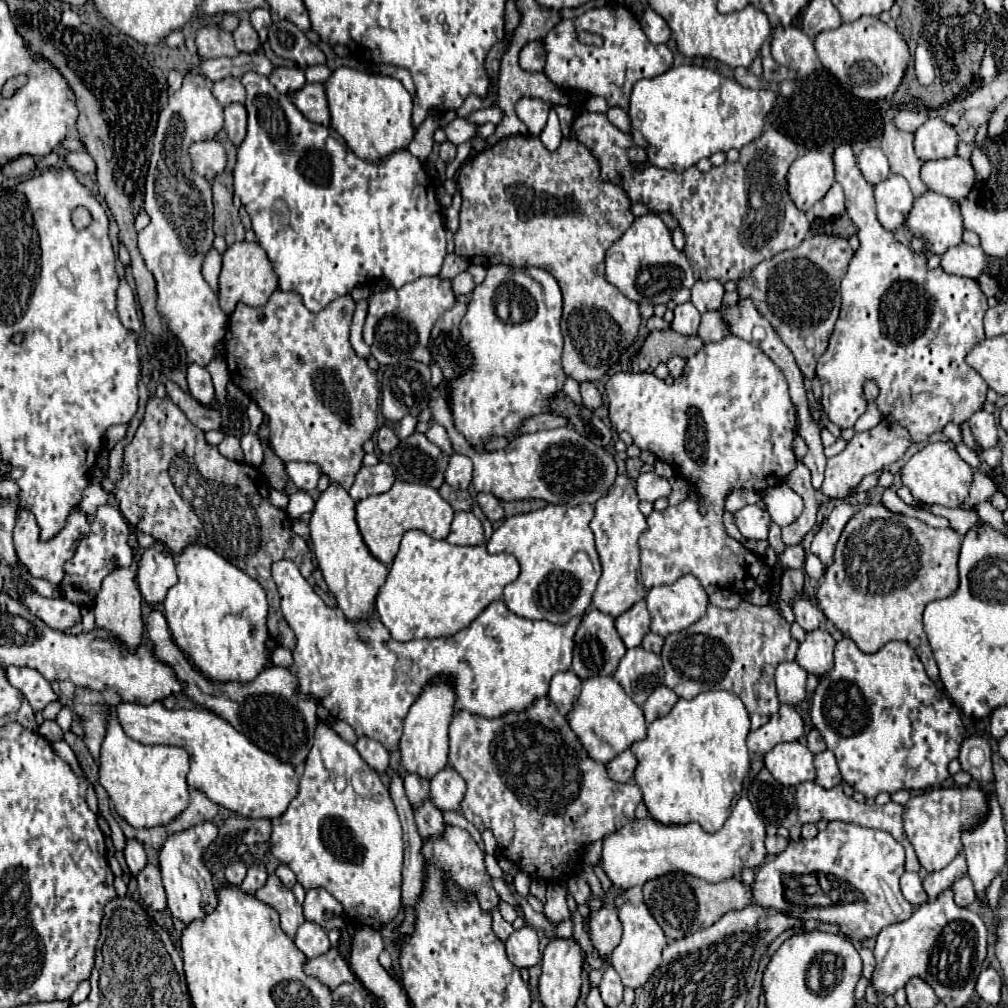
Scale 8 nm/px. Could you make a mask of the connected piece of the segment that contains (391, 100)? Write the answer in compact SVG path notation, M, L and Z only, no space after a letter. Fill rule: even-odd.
M340 67L330 75L324 87L332 127L358 157L378 161L384 155L390 155L392 151L406 149L406 145L412 141L412 95L404 89L398 79Z

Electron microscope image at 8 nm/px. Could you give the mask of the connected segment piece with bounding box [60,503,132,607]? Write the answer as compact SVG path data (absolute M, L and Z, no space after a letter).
M106 503L96 509L94 517L90 519L90 533L78 543L74 557L70 561L66 561L66 565L64 565L66 575L60 583L60 593L64 599L68 599L74 605L88 605L88 607L94 605L102 579L112 571L112 565L114 565L112 557L116 557L118 563L124 567L128 567L132 563L132 551L126 543L128 529L130 527L128 527L126 519L114 505Z

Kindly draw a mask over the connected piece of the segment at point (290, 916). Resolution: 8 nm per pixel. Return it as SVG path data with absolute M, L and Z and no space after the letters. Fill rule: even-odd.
M270 875L266 885L262 889L258 889L254 895L262 903L268 903L270 907L274 907L278 911L282 931L288 937L294 937L296 929L302 925L302 921L306 921L302 907L296 903L292 891L288 887L284 887L282 881L278 881L276 875Z

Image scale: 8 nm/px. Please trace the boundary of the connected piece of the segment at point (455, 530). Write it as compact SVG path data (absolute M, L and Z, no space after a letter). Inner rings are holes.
M460 511L454 515L452 531L446 541L452 545L480 545L484 541L482 523L476 519L474 513Z

